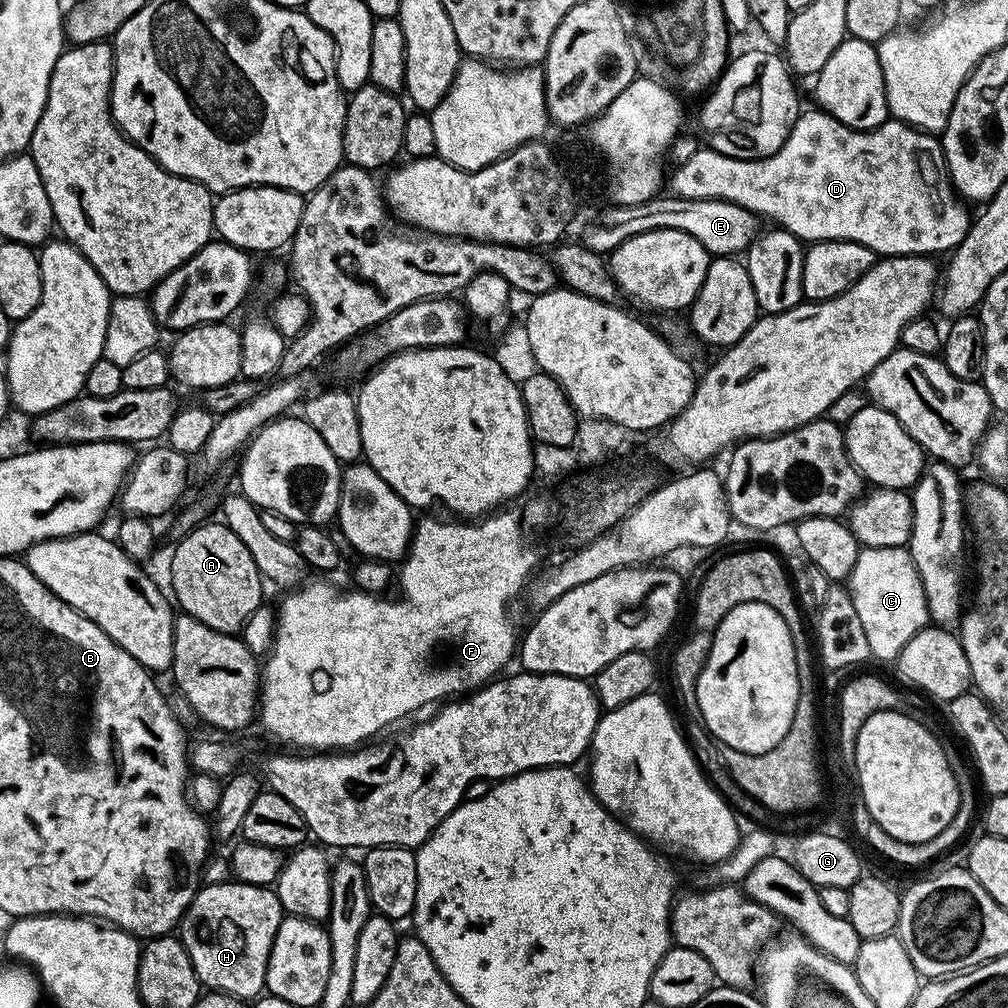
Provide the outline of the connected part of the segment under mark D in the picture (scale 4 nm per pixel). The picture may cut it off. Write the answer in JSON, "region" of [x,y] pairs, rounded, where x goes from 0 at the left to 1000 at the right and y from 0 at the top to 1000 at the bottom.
{"region":[[[809,109],[810,111],[795,110],[792,118],[788,121],[788,125],[784,129],[784,133],[780,137],[780,141],[776,141],[776,145],[768,153],[764,153],[760,157],[752,157],[751,159],[737,159],[736,157],[724,157],[720,153],[710,151],[707,147],[701,145],[691,146],[688,153],[685,153],[685,157],[681,157],[679,163],[670,164],[669,170],[666,172],[665,183],[667,179],[666,193],[676,194],[677,196],[692,196],[693,198],[719,198],[720,200],[728,200],[732,204],[736,204],[740,208],[749,210],[751,215],[758,214],[767,223],[773,224],[775,227],[782,229],[795,240],[809,240],[811,238],[842,238],[843,240],[851,240],[855,244],[859,244],[864,250],[869,251],[870,255],[878,254],[919,254],[928,255],[928,250],[943,251],[945,246],[949,246],[954,240],[954,236],[958,236],[962,225],[962,213],[956,205],[957,199],[953,197],[947,187],[944,186],[944,177],[940,174],[940,164],[937,161],[937,149],[934,140],[930,138],[926,132],[914,131],[911,127],[904,127],[902,123],[896,123],[895,120],[888,117],[882,117],[875,125],[871,125],[865,131],[852,131],[850,127],[839,125],[835,121],[831,121],[822,111],[816,109]]]}

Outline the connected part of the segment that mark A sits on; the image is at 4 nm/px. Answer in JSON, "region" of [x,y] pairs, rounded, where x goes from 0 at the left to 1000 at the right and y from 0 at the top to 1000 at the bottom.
{"region":[[[203,518],[190,525],[182,533],[183,536],[171,548],[171,587],[175,590],[174,598],[179,598],[178,606],[185,611],[190,611],[196,617],[208,621],[208,625],[213,627],[225,627],[234,629],[239,626],[242,619],[260,600],[260,593],[263,580],[256,562],[252,560],[248,546],[240,540],[239,534],[233,530],[232,526],[225,523],[221,518],[209,520]]]}

